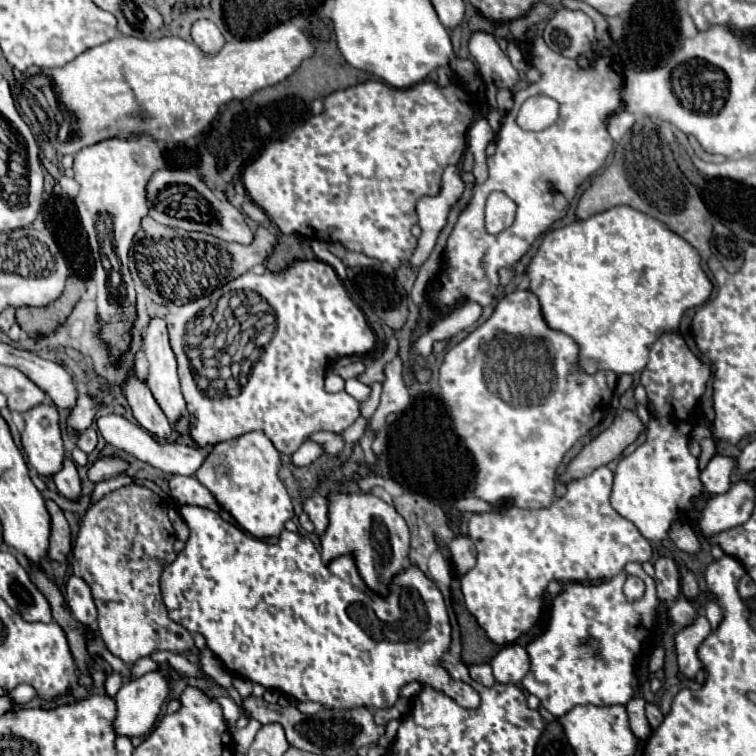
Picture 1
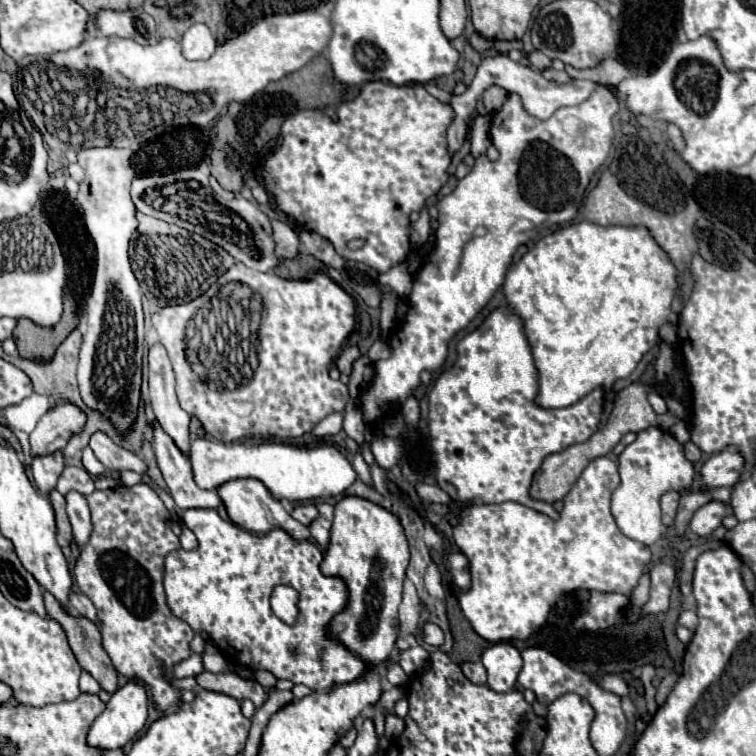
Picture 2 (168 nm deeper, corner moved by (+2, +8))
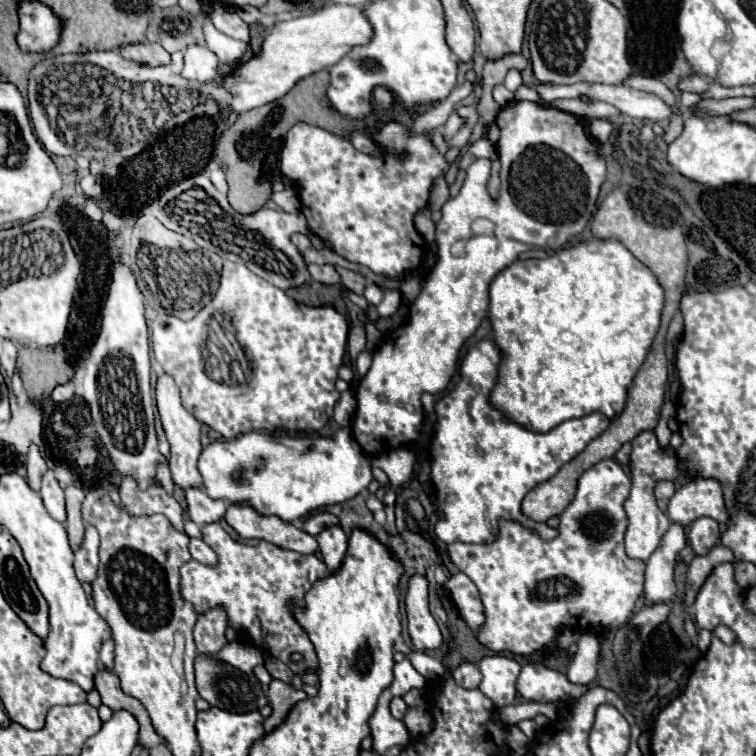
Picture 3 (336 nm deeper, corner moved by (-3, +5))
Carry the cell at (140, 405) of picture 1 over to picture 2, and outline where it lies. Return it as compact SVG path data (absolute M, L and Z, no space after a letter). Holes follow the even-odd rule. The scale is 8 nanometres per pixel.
M151 422L153 430L153 452L157 456L159 470L167 482L167 488L179 508L217 508L221 498L215 490L203 490L195 484L191 476L189 458L177 448L169 434L159 426L159 422Z

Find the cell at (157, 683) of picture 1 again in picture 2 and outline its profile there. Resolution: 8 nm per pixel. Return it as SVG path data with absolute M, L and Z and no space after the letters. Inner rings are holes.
M129 680L127 684L119 686L111 700L107 702L107 708L101 716L97 716L97 720L93 722L91 730L89 730L89 736L87 736L87 742L95 748L99 748L101 752L105 750L113 750L113 748L123 748L127 742L131 742L145 726L147 722L147 706L149 706L149 696L147 696L147 690L141 682L135 682L135 680Z

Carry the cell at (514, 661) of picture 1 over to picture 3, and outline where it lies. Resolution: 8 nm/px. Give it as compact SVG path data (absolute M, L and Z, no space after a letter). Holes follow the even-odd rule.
M490 655L480 663L482 681L478 689L492 701L496 709L512 705L516 699L516 679L520 675L520 665L514 659Z

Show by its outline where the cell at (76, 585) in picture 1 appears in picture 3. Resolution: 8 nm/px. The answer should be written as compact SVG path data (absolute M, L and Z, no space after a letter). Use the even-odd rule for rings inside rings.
M108 639L108 643L104 643L104 647L100 651L100 661L108 671L114 669L114 641L112 639Z

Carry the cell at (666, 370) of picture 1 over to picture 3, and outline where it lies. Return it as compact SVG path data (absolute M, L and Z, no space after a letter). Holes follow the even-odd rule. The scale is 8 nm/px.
M642 431L634 441L632 441L632 491L630 497L624 503L624 509L628 513L628 531L626 531L626 555L630 559L638 561L648 561L648 557L656 551L662 535L668 531L670 523L668 517L658 509L656 499L654 499L654 483L660 479L674 481L680 475L678 459L676 455L666 449L662 451L654 431Z

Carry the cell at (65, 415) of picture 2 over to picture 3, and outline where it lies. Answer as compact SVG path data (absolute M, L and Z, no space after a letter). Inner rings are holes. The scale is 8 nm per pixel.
M36 445L30 447L28 451L28 459L26 459L26 481L30 485L30 489L38 491L40 489L40 477L46 473L46 461L40 457L40 451Z

